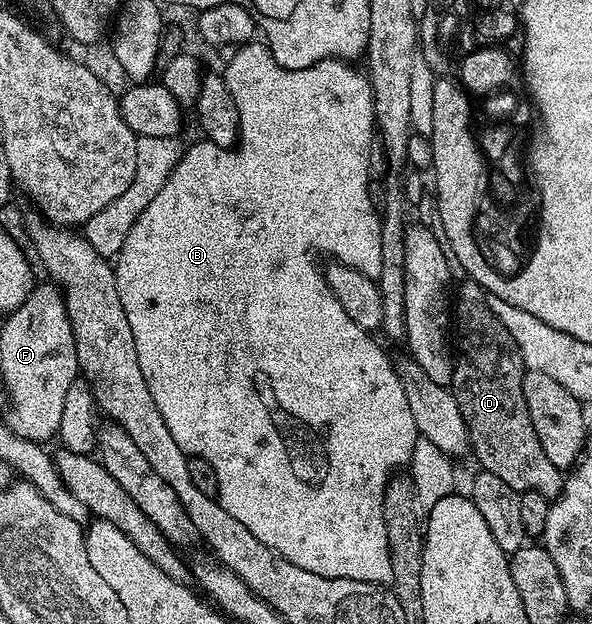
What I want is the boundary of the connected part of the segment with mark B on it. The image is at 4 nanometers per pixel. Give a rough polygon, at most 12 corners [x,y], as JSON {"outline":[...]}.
{"outline":[[223,69],[127,231],[171,439],[303,571],[388,586],[409,445],[315,261],[381,273],[369,78]]}

